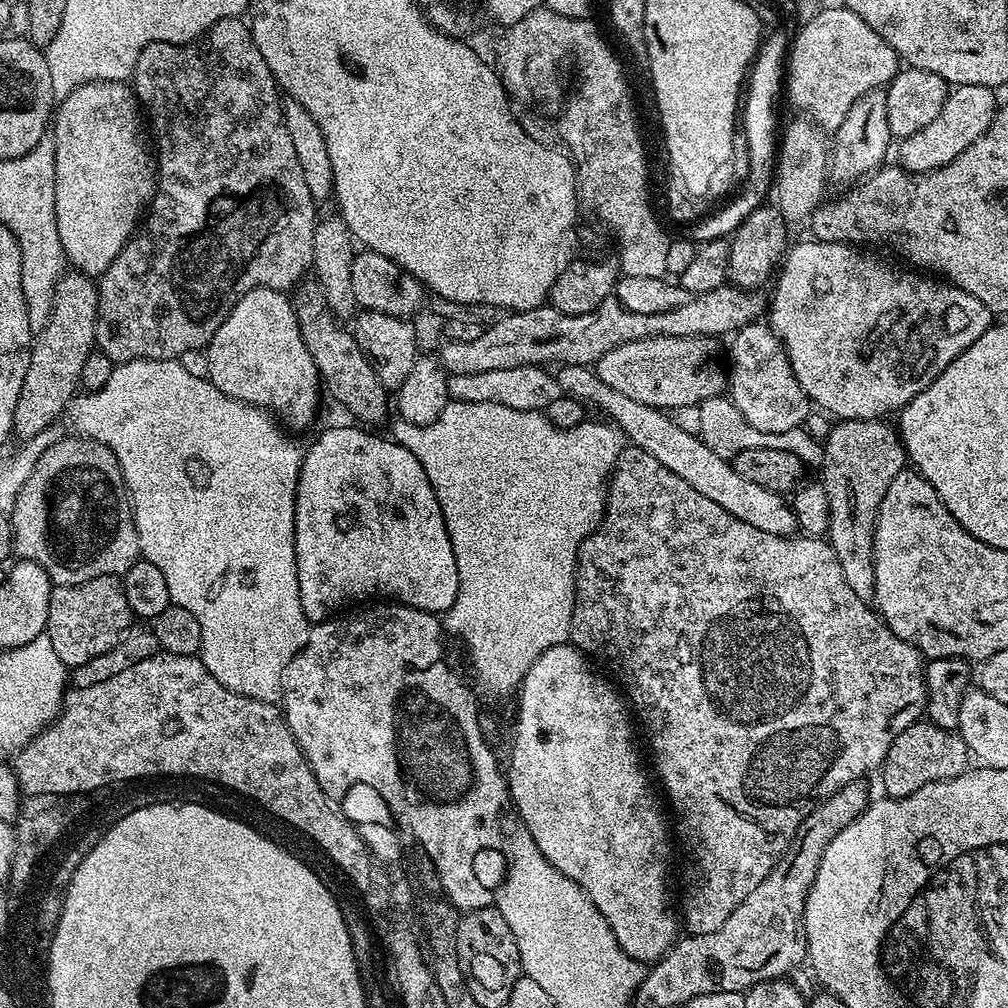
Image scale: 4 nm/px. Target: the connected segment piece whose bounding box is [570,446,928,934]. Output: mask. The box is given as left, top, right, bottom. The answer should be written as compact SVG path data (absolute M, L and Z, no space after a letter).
M631 446L624 448L607 479L607 500L599 528L590 533L580 544L580 552L577 554L576 560L576 601L572 611L570 640L597 665L605 664L616 675L617 681L615 680L615 683L617 685L625 684L628 687L626 696L634 709L635 719L638 724L638 719L640 719L640 724L644 727L645 734L648 735L648 748L652 751L652 764L656 767L656 776L660 779L661 786L668 791L668 800L672 803L673 810L676 811L677 824L674 824L674 832L675 835L676 832L680 835L680 840L684 843L684 852L688 855L688 861L684 864L684 897L680 900L681 905L679 904L682 909L682 928L688 934L711 934L713 930L718 930L718 926L722 926L722 922L726 922L726 918L730 918L730 914L734 914L734 910L738 910L738 906L742 906L746 894L750 894L750 890L754 890L754 886L758 886L758 882L762 882L762 878L766 878L766 874L770 874L772 867L784 856L784 851L790 846L798 826L802 826L802 822L812 811L814 801L828 799L842 786L865 777L865 773L871 768L873 770L879 769L883 765L894 738L898 738L898 734L902 734L902 730L906 730L911 724L917 723L925 715L928 707L928 687L924 681L925 657L921 656L919 650L910 642L895 636L888 629L888 625L880 619L880 613L870 607L869 601L858 598L858 594L854 594L854 590L850 590L846 578L842 575L842 566L838 563L838 557L834 555L834 550L828 544L827 539L803 534L775 536L774 534L766 534L766 530L757 530L755 526L749 526L747 522L734 518L734 514L730 514L730 510L722 510L722 506L718 506L718 502L710 502L710 498L706 498L706 494L698 494L698 490L694 490L694 486L690 486L690 482L682 482L682 478L678 478L678 474L674 474L674 470L666 470L666 466L662 466L662 462L658 462L658 458L654 458L654 454L646 454L646 450Z

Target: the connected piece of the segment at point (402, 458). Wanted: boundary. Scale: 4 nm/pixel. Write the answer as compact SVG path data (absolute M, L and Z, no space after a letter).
M328 428L304 452L304 461L300 464L296 501L294 502L294 550L296 551L296 569L298 570L298 590L302 610L309 625L321 624L333 614L347 609L351 600L360 602L395 602L405 604L418 610L426 610L433 614L443 614L454 606L454 598L458 598L458 562L454 558L454 546L450 546L450 534L446 530L446 522L442 514L442 506L436 497L436 489L430 486L430 478L426 478L426 470L422 470L422 462L406 450L406 446L397 444L391 438L383 440L375 436L375 431L356 428Z

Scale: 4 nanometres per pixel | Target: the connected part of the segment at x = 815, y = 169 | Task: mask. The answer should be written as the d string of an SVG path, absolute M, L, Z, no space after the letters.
M803 119L794 121L785 132L783 129L775 158L774 207L789 222L811 217L825 199L824 182L830 178L829 137L811 119Z

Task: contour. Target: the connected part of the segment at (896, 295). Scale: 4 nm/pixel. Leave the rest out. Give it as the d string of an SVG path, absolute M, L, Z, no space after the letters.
M813 239L810 242L796 243L785 253L785 257L781 263L779 272L777 273L774 285L774 292L768 302L768 324L776 336L783 342L784 348L787 350L787 356L790 358L791 370L798 382L802 386L804 393L813 405L816 404L820 408L825 408L830 415L836 416L837 421L841 420L879 420L887 417L887 412L892 414L899 413L901 408L905 408L907 404L914 398L918 398L918 394L922 394L922 390L926 390L933 381L936 380L938 374L945 369L958 356L973 345L991 327L994 316L986 305L956 285L952 285L941 279L914 271L908 272L900 270L890 263L878 259L864 253L863 249L851 245L845 241L838 243L826 243L824 241Z

